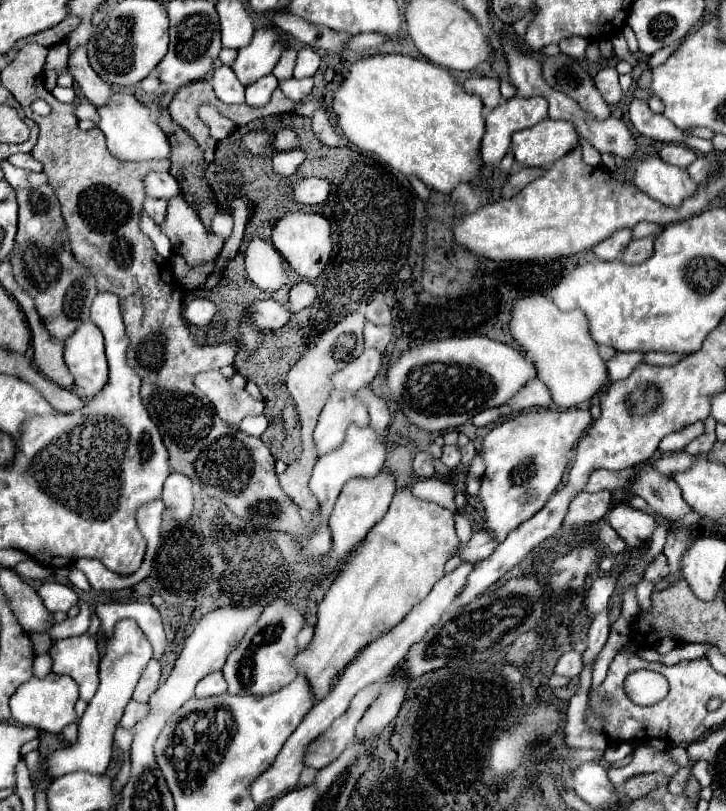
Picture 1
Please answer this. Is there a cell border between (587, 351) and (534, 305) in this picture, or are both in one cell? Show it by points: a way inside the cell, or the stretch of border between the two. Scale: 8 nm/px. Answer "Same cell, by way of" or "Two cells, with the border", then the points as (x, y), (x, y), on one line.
Same cell, by way of (554, 338)

